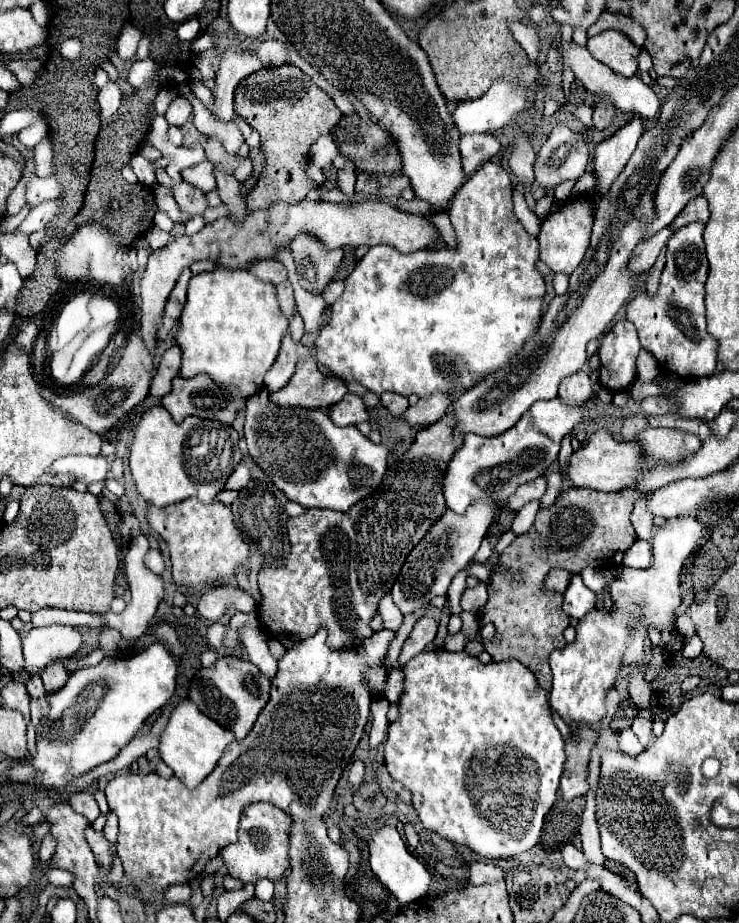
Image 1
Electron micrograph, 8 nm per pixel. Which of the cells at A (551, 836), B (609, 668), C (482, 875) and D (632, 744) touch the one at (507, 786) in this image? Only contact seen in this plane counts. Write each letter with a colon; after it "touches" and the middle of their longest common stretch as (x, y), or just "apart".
A: touches (544, 818)
B: touches (549, 703)
C: touches (488, 860)
D: apart

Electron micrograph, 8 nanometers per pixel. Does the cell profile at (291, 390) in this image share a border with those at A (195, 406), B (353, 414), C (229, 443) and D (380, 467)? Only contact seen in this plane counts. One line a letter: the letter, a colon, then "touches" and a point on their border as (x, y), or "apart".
A: apart
B: touches (337, 402)
C: apart
D: touches (294, 406)

